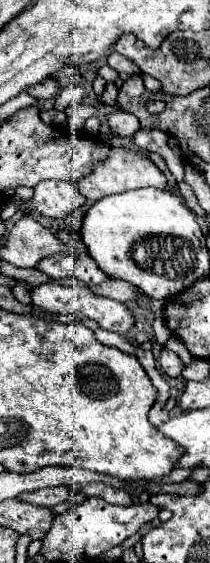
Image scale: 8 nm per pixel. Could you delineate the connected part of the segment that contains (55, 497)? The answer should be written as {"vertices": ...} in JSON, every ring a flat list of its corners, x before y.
{"vertices":[[54,486,54,488,40,488,40,490,32,490,32,492,24,492,18,496,18,500,34,504,34,506,44,506,44,508,52,508,60,502,64,502,68,498,70,490,66,486]]}

